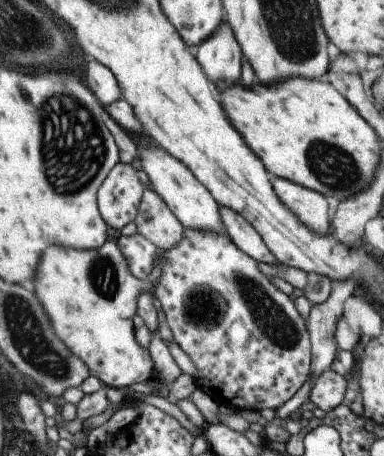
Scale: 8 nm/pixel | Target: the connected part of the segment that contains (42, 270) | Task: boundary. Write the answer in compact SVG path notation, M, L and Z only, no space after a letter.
M105 241L99 249L89 249L89 251L75 251L75 249L69 251L69 249L59 249L59 245L57 247L51 245L51 249L43 251L43 259L30 290L41 303L57 339L87 367L89 375L99 379L105 387L121 389L121 387L128 388L133 383L149 381L157 375L153 361L149 358L149 352L147 353L135 341L132 325L133 316L136 314L137 295L141 291L153 293L155 283L157 280L150 283L133 277L119 248L114 242Z

